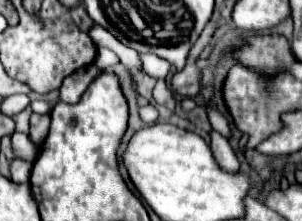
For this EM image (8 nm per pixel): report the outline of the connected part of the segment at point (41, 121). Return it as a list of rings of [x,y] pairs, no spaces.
[[[36,113],[31,115],[29,137],[34,144],[40,144],[46,138],[50,121],[50,115],[38,115]]]

